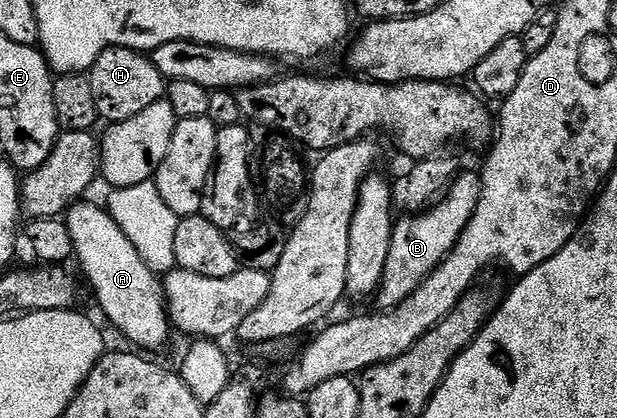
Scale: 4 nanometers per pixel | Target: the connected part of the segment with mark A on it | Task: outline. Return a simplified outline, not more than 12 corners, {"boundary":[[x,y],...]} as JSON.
{"boundary":[[107,207],[66,223],[108,320],[140,350],[170,321],[157,273]]}

